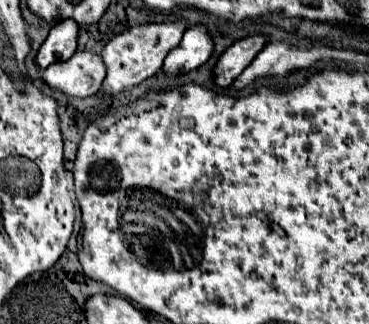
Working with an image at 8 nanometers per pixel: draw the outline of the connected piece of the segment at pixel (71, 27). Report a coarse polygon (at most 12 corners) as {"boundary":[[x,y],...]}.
{"boundary":[[57,23],[35,55],[37,67],[67,61],[79,29]]}

